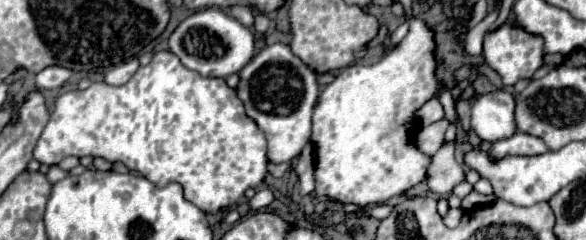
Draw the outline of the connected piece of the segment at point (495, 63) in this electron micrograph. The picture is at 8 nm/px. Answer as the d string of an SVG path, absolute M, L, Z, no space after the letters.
M504 22L494 32L486 32L482 56L484 56L486 64L502 76L502 82L506 86L514 86L518 80L524 80L524 78L530 80L534 76L534 72L544 64L560 66L564 62L562 54L546 54L544 52L544 40L538 34L528 34L522 26L510 24L510 22Z

